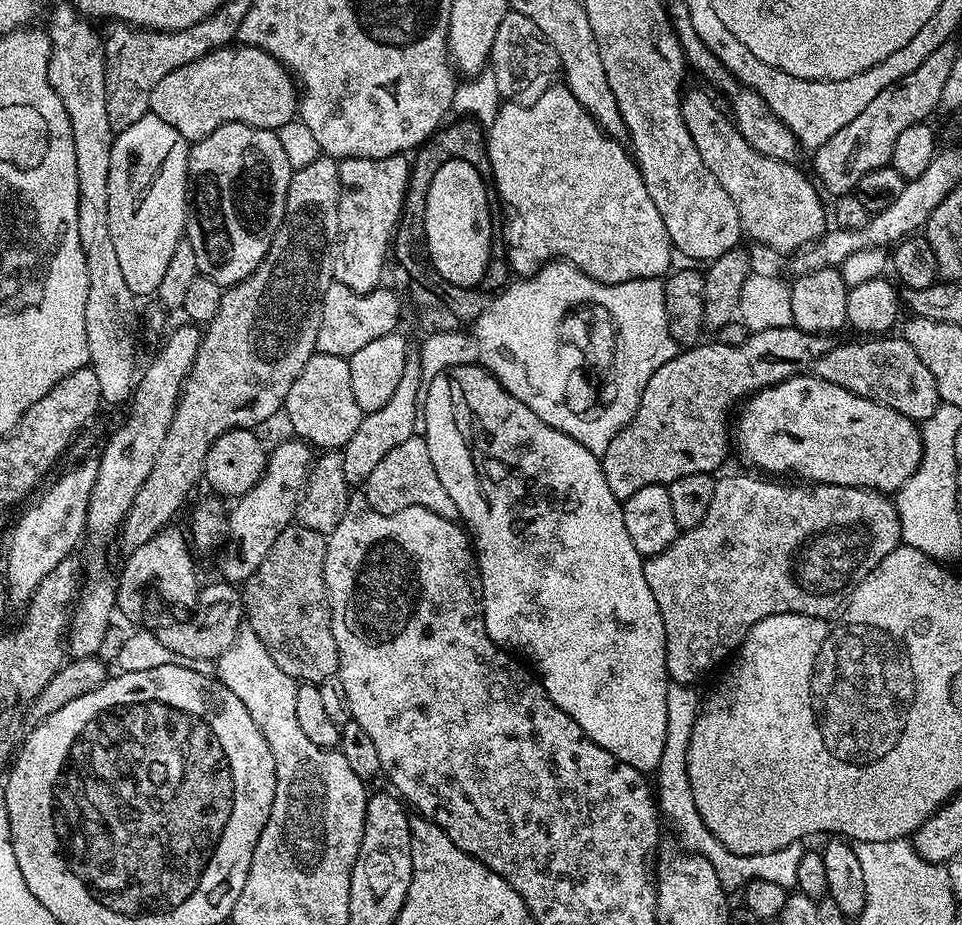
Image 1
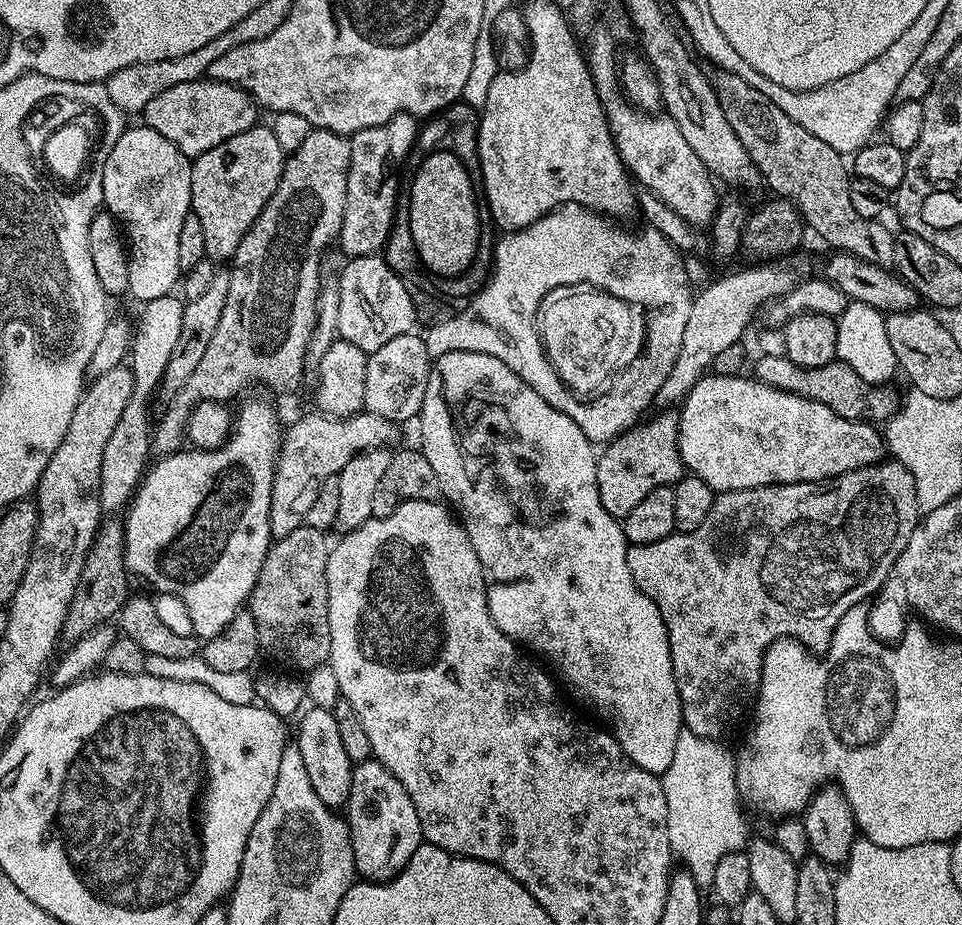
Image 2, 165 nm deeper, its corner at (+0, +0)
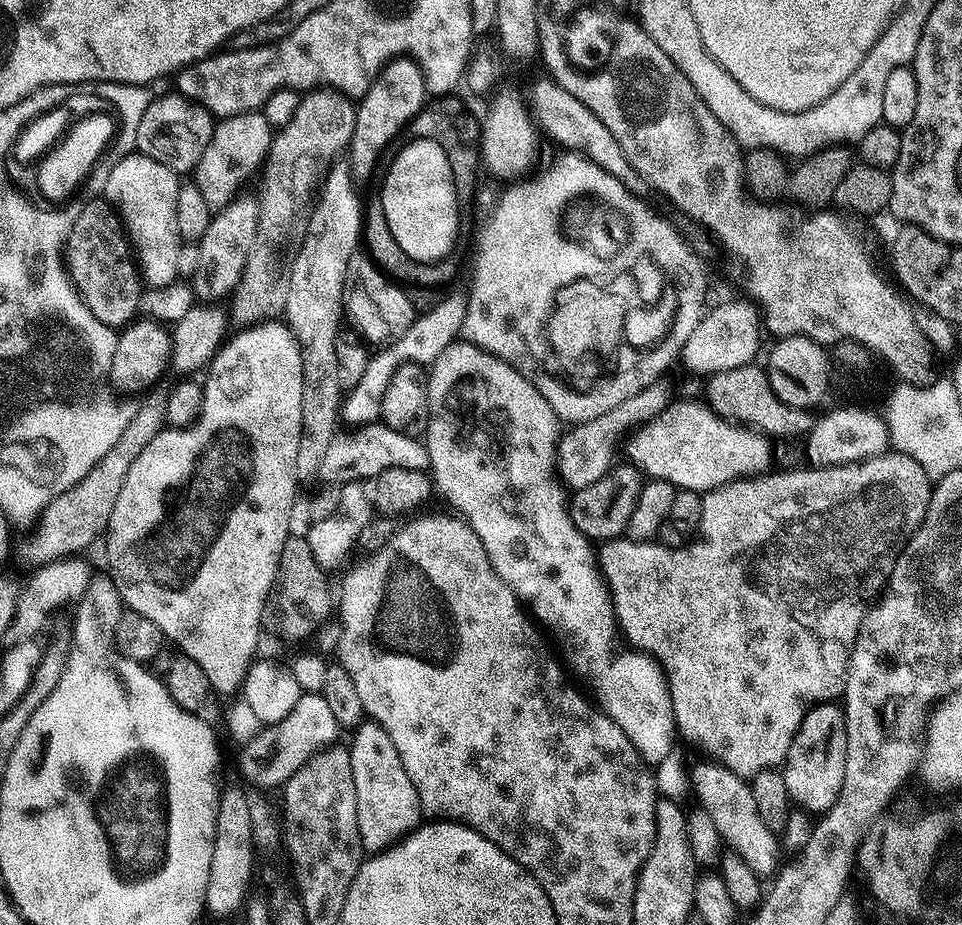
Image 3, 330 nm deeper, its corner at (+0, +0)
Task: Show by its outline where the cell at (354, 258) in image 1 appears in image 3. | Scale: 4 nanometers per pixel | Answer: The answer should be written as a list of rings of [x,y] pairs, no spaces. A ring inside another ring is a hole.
[[[397,58],[376,75],[370,90],[359,97],[356,104],[356,121],[352,141],[346,149],[346,167],[353,180],[363,182],[377,171],[383,150],[393,139],[399,137],[426,104],[424,74],[414,61]]]

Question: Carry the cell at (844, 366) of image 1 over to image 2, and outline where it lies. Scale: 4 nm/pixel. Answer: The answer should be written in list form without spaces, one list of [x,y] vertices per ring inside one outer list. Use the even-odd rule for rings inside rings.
[[[787,354],[783,356],[757,355],[755,379],[766,386],[774,386],[783,392],[798,394],[802,398],[810,398],[814,402],[822,402],[847,420],[863,420],[865,422],[887,422],[895,414],[902,399],[901,393],[895,392],[888,384],[870,385],[862,382],[850,366],[841,360],[833,360],[831,364],[823,364],[817,368],[802,368],[790,362]],[[880,420],[880,421],[876,421]]]

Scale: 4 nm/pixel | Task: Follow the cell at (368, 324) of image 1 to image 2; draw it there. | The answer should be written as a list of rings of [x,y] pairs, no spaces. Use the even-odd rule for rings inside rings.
[[[383,255],[355,256],[340,272],[338,283],[338,318],[336,330],[339,339],[354,342],[358,350],[371,353],[378,346],[386,346],[390,338],[406,334],[417,327],[414,302],[406,294],[406,286],[384,261]]]

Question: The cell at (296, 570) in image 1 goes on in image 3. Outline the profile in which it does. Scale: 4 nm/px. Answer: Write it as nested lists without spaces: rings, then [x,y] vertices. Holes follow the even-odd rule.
[[[289,535],[282,546],[272,592],[264,603],[263,631],[276,635],[288,646],[310,639],[334,612],[334,592],[328,589],[328,576],[329,573],[314,562],[307,539],[303,535]]]

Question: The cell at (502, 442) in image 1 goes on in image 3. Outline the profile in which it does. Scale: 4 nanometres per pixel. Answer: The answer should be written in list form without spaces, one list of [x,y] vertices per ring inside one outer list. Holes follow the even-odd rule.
[[[457,342],[446,346],[446,350],[442,350],[442,354],[438,354],[438,358],[431,364],[427,378],[428,431],[424,433],[422,439],[430,454],[428,466],[435,491],[439,495],[441,492],[457,508],[453,509],[472,527],[474,534],[478,534],[478,538],[482,542],[482,550],[486,550],[486,558],[490,558],[490,566],[494,566],[498,578],[502,578],[502,582],[506,582],[506,586],[510,586],[510,590],[520,600],[521,605],[545,629],[548,627],[552,631],[553,638],[560,643],[561,653],[559,652],[559,655],[562,657],[563,663],[569,669],[572,667],[588,683],[589,689],[587,688],[587,691],[594,697],[595,703],[618,725],[622,734],[626,734],[626,738],[630,738],[630,742],[634,742],[634,746],[640,751],[640,757],[643,758],[645,764],[649,766],[660,764],[662,758],[666,758],[666,754],[673,752],[675,744],[672,743],[678,740],[668,680],[664,676],[663,668],[648,653],[629,646],[622,639],[622,633],[616,622],[616,612],[612,608],[612,596],[608,592],[608,583],[604,580],[603,573],[600,572],[593,541],[583,536],[574,526],[570,511],[570,496],[558,475],[557,449],[562,435],[562,422],[554,414],[550,402],[546,402],[546,398],[542,398],[542,394],[537,388],[526,378],[522,378],[522,374],[518,374],[518,370],[514,370],[514,366],[502,362],[494,354],[467,342]]]

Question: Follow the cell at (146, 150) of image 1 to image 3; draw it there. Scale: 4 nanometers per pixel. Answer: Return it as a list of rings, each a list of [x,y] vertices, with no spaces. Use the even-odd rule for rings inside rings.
[[[135,150],[121,158],[112,165],[110,174],[106,178],[102,196],[113,208],[118,210],[118,215],[123,223],[125,233],[134,249],[134,259],[143,283],[149,288],[161,288],[167,284],[177,283],[178,277],[178,250],[182,243],[178,234],[178,222],[174,218],[174,209],[178,207],[178,190],[181,181],[177,173],[171,172],[162,162],[154,162],[154,158],[143,156]]]

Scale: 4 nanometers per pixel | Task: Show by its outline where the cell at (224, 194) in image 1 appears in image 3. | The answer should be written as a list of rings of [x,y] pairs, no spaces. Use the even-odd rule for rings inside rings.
[[[260,110],[225,116],[213,127],[210,142],[194,169],[194,182],[202,190],[202,198],[206,198],[206,206],[219,210],[241,195],[243,188],[240,187],[263,169],[273,135],[274,129]]]

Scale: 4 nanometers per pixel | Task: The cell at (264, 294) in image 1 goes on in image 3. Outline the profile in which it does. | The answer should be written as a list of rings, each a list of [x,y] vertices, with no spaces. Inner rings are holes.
[[[312,90],[301,95],[298,111],[294,118],[286,122],[272,137],[272,145],[268,157],[264,160],[258,191],[258,234],[254,238],[254,250],[246,258],[246,270],[242,270],[242,278],[235,292],[230,297],[230,320],[236,326],[253,326],[275,321],[284,316],[286,294],[290,294],[290,274],[294,266],[294,258],[298,258],[298,250],[306,238],[306,230],[310,226],[312,209],[316,207],[320,186],[324,177],[345,155],[356,121],[356,104],[349,97],[331,90]]]

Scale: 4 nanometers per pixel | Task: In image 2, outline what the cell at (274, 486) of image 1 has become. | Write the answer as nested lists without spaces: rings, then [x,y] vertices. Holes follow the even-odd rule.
[[[367,410],[343,418],[315,415],[294,421],[282,432],[270,490],[270,530],[276,538],[290,534],[290,530],[298,530],[304,524],[314,498],[318,498],[320,485],[339,476],[342,466],[346,466],[350,458],[384,445],[392,446],[400,436],[401,425],[397,421],[378,418],[378,414]]]

